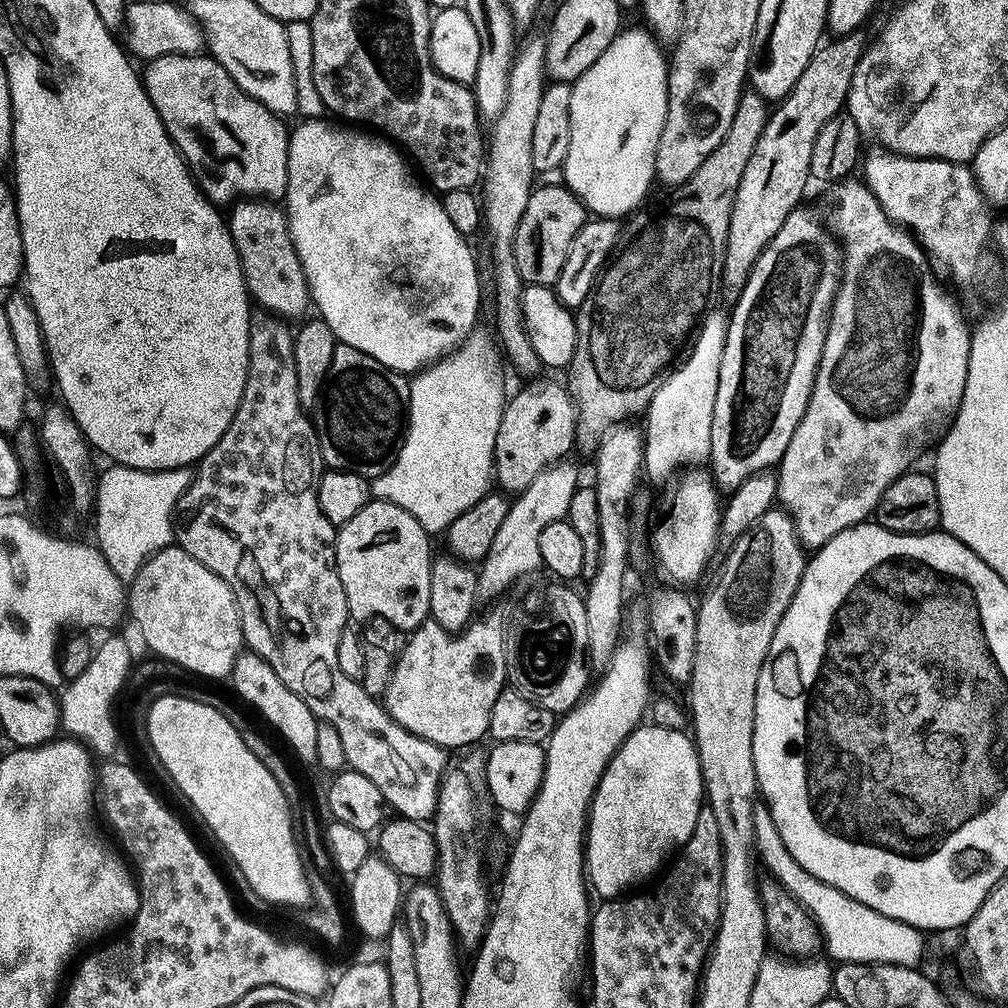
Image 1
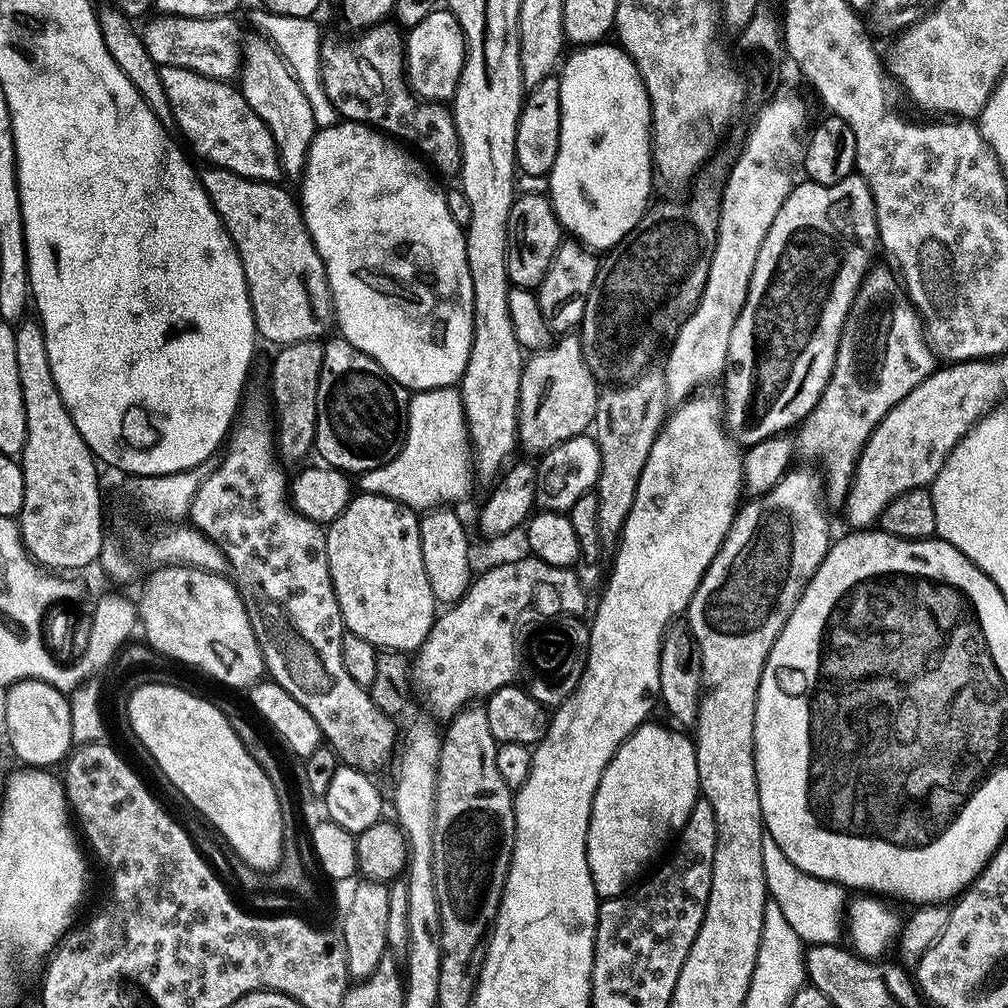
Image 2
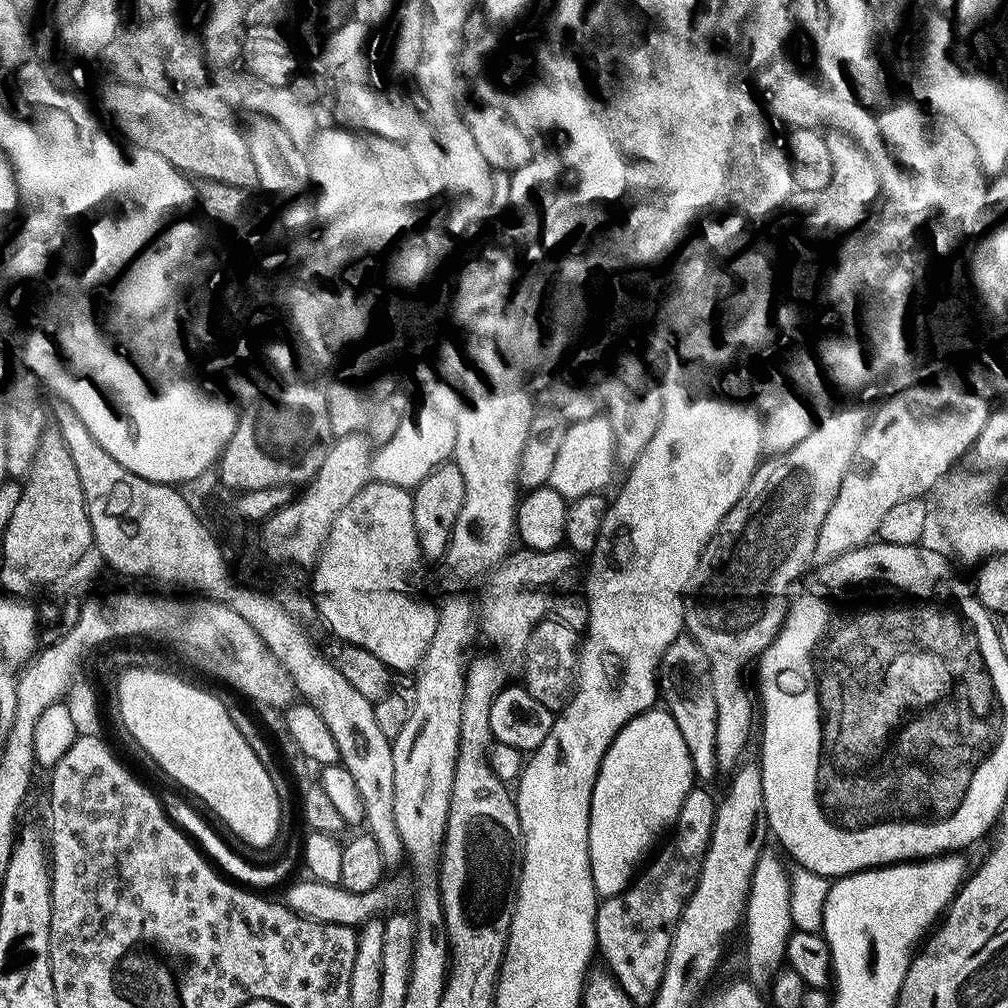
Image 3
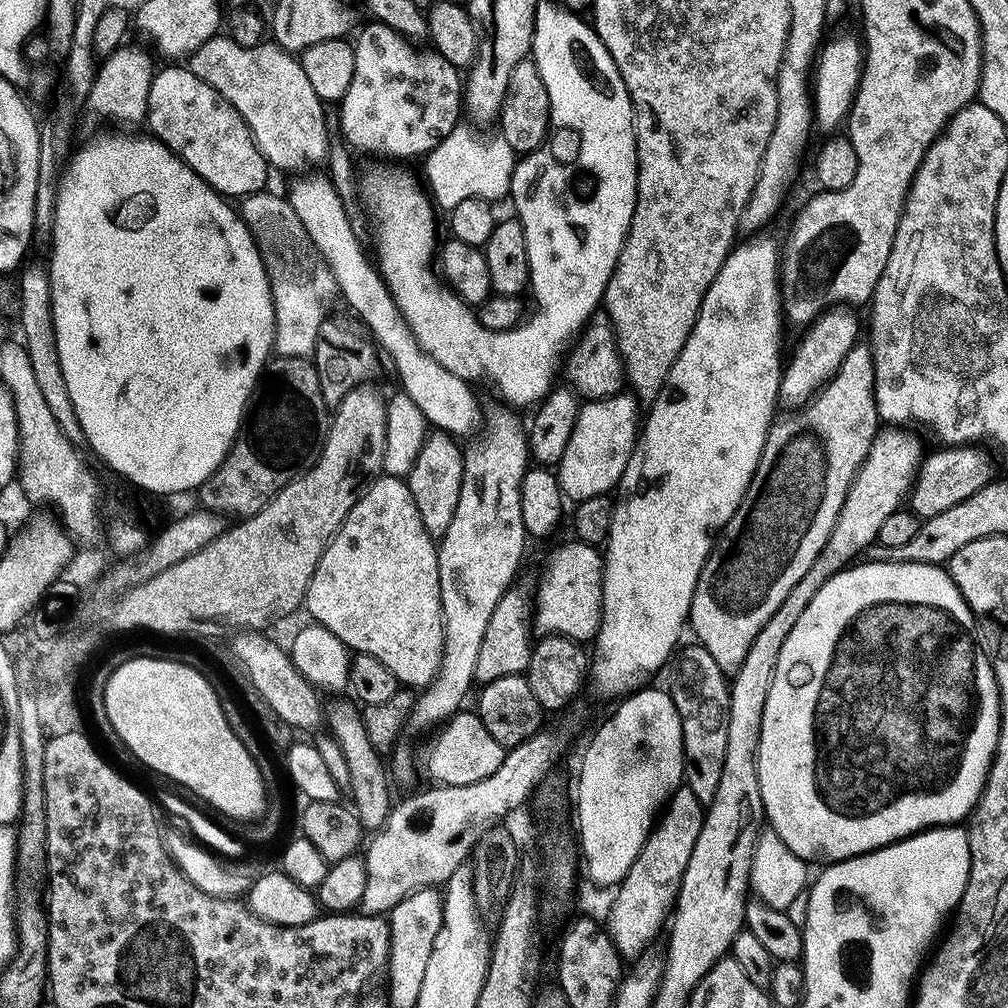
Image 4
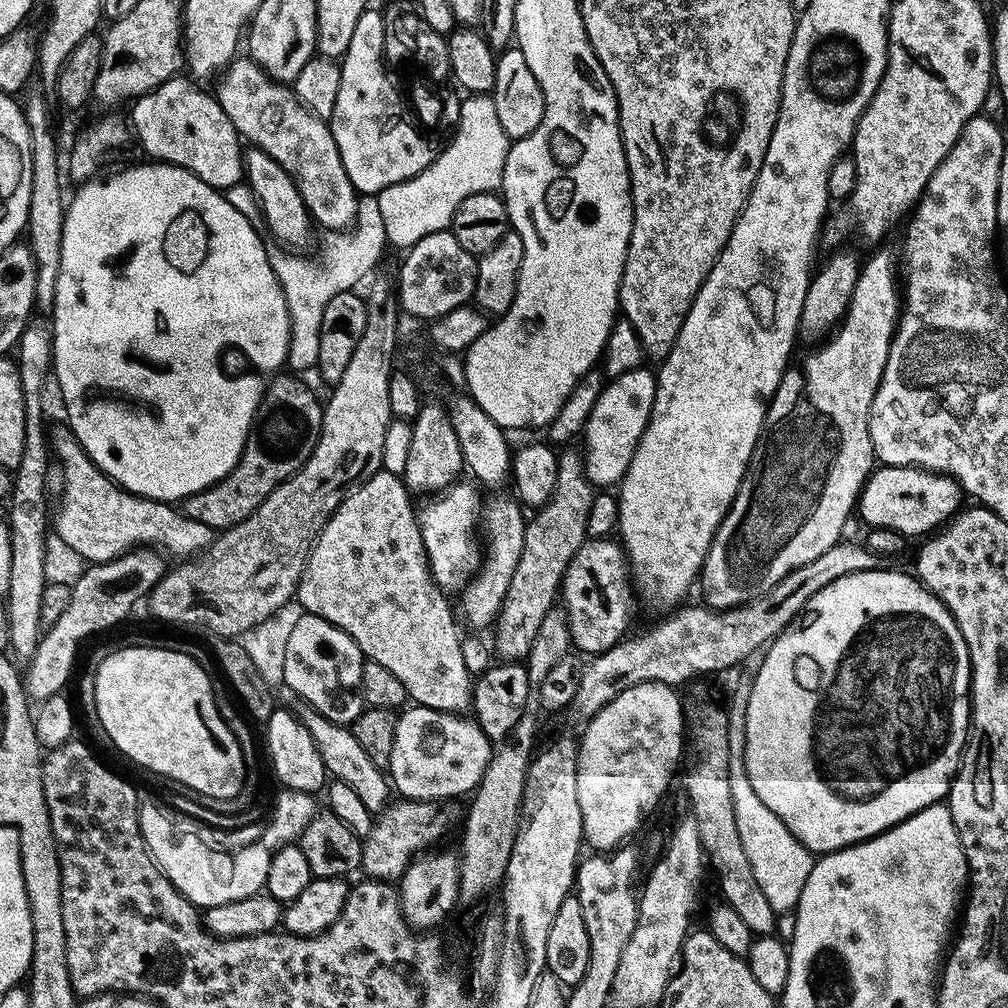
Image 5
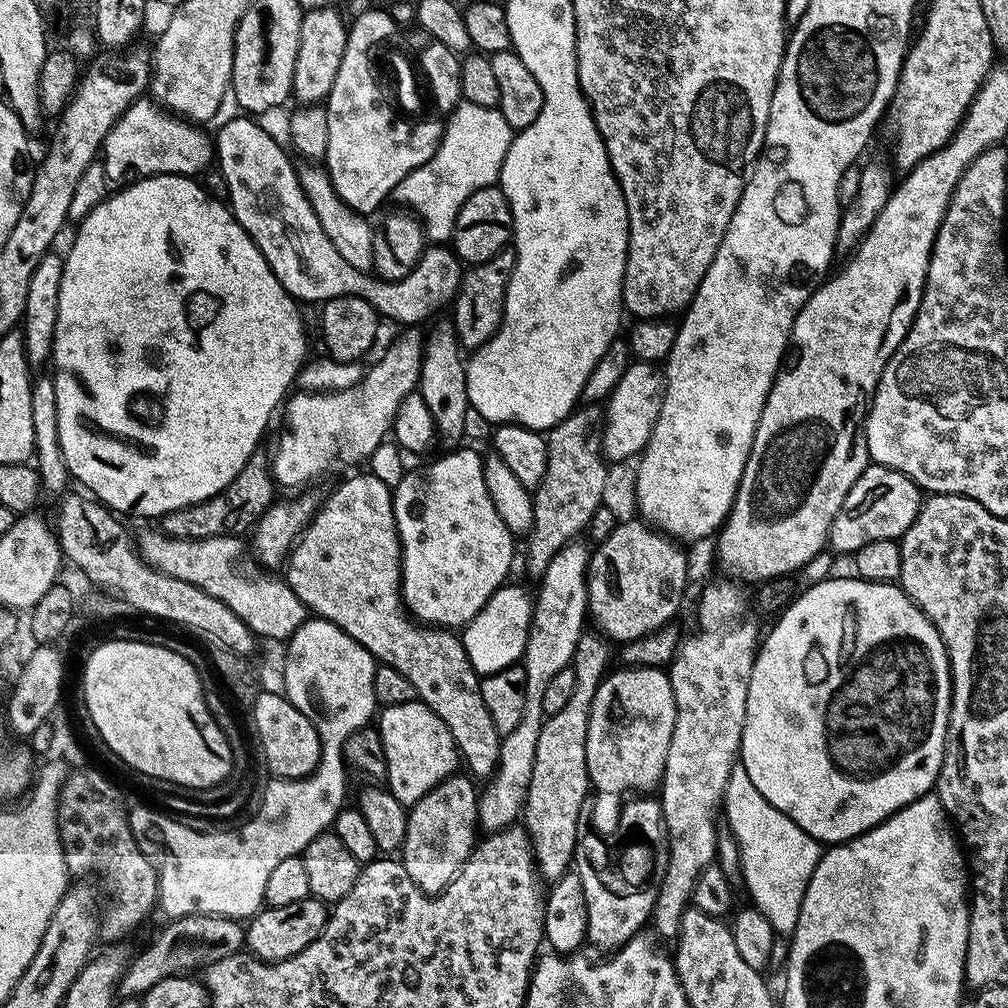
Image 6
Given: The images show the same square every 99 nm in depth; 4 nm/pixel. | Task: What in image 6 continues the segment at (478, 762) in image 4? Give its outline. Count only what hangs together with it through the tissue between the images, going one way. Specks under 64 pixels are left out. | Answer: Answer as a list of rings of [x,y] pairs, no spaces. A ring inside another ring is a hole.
[[[419,699],[402,706],[384,708],[379,716],[378,727],[388,771],[386,788],[394,798],[398,798],[398,802],[406,806],[417,804],[431,788],[461,767],[460,751],[450,730],[446,730],[446,722],[442,722],[442,718],[421,704]]]

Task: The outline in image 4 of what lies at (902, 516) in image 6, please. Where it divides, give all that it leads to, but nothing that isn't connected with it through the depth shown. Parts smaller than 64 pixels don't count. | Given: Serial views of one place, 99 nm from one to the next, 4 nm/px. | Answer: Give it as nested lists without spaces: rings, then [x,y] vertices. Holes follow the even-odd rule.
[[[944,446],[941,452],[930,451],[920,462],[915,483],[910,491],[911,511],[921,518],[934,514],[942,514],[942,510],[950,510],[950,506],[958,506],[958,502],[966,502],[970,494],[982,490],[982,486],[992,483],[994,473],[988,456],[980,446]]]

